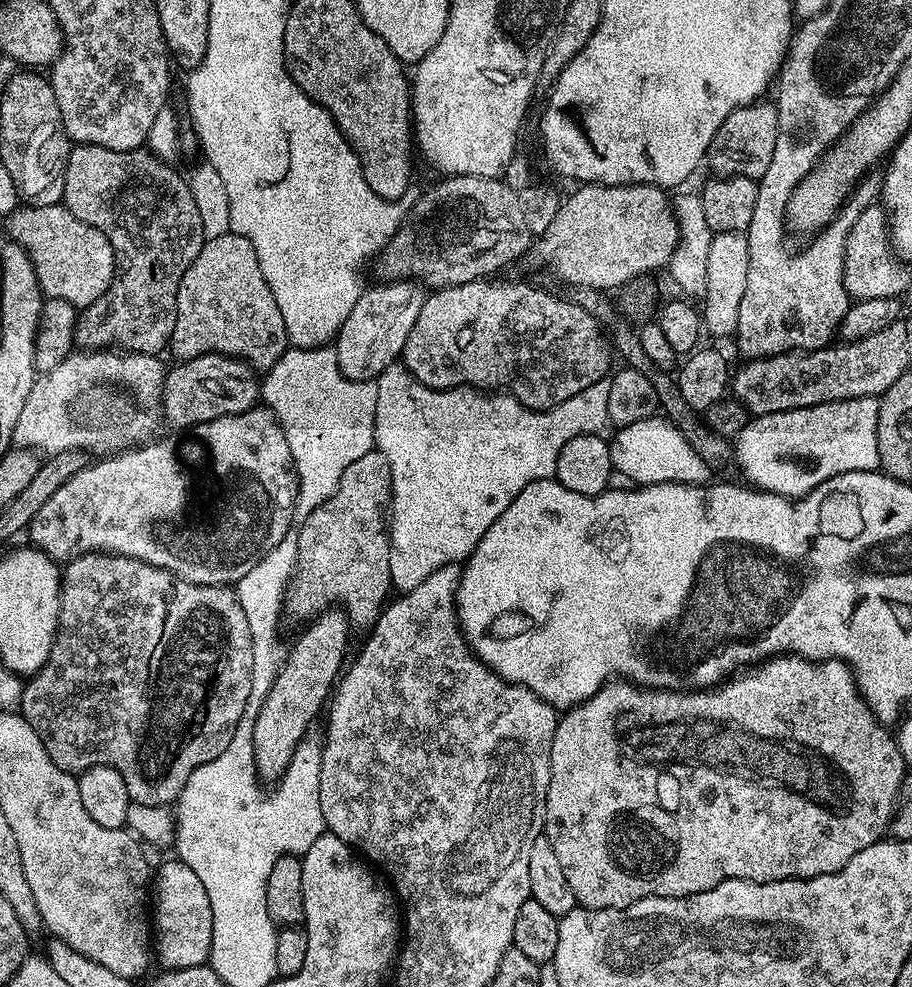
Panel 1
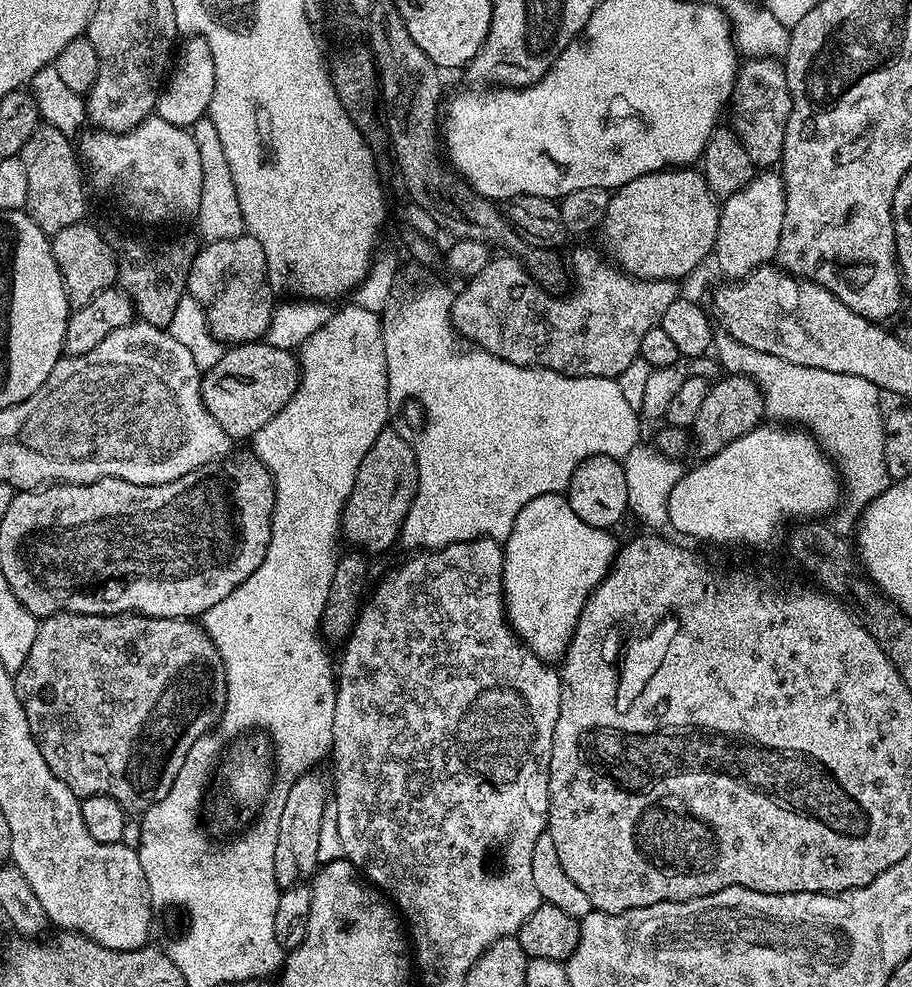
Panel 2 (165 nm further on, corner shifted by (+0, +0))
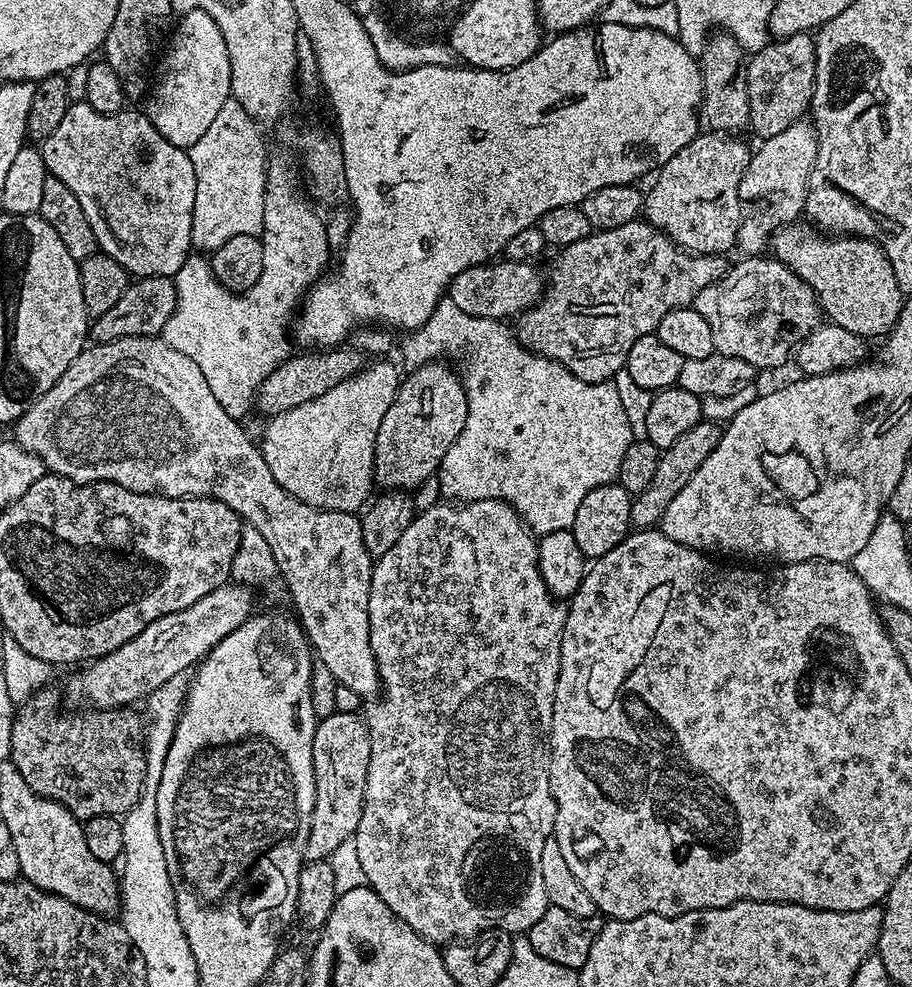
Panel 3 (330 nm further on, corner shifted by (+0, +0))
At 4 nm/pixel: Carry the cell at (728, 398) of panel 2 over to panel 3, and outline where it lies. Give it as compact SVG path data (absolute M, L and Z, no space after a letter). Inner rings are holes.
M701 422L690 430L686 430L686 434L682 434L682 438L678 438L678 442L674 442L674 446L661 451L658 470L654 470L654 479L650 482L650 486L646 486L646 490L639 492L633 499L633 529L652 530L659 525L661 518L666 514L666 506L670 506L670 502L677 496L678 490L682 490L682 486L686 486L686 482L690 482L694 470L698 470L698 466L702 466L702 462L706 462L706 458L710 458L714 446L718 446L721 431L719 423Z

